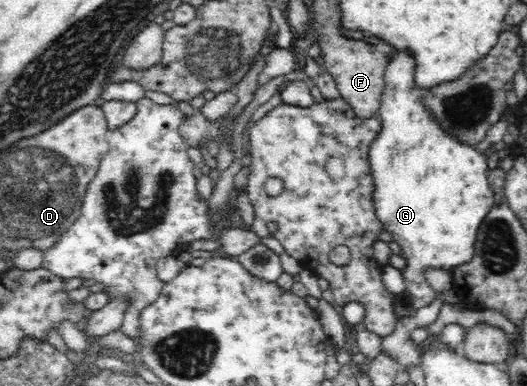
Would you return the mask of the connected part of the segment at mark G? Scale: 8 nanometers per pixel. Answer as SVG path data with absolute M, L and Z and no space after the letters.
M398 51L394 56L390 56L388 67L385 69L384 87L382 90L381 104L377 111L377 116L381 120L381 130L370 144L367 160L369 161L369 168L371 176L374 178L373 184L373 197L374 197L374 210L378 220L382 222L385 231L392 235L392 239L396 242L402 250L401 256L406 259L406 267L401 269L402 278L404 278L404 291L407 305L412 311L430 305L436 297L436 292L430 286L425 277L426 269L434 268L452 273L456 267L468 264L474 257L474 247L477 241L478 231L481 230L482 222L485 221L486 215L494 208L494 193L491 185L489 184L487 171L491 169L495 158L493 153L486 152L480 154L469 143L462 143L458 141L453 135L448 135L441 127L440 124L429 114L425 103L423 103L424 89L417 87L414 81L415 76L415 61L414 56L409 51Z

